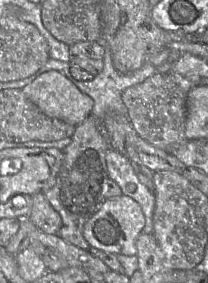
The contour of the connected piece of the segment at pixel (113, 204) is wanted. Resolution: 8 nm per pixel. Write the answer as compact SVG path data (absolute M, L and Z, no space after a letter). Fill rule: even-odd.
M120 195L105 199L83 227L83 237L92 248L116 255L134 256L136 241L145 227L145 216L140 205L131 197Z

